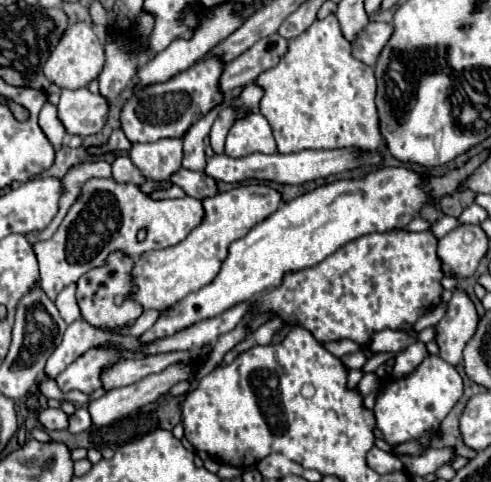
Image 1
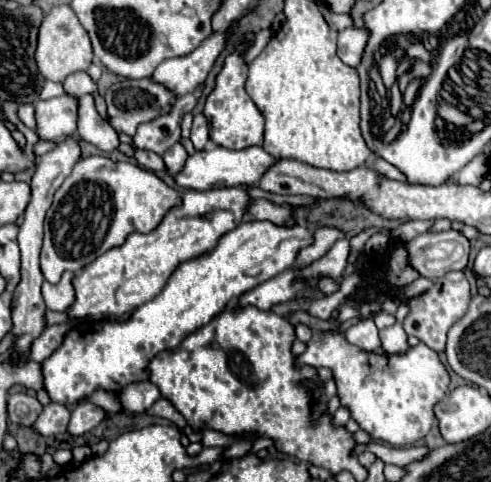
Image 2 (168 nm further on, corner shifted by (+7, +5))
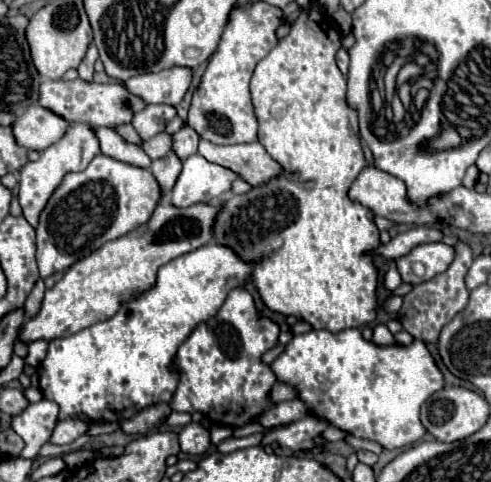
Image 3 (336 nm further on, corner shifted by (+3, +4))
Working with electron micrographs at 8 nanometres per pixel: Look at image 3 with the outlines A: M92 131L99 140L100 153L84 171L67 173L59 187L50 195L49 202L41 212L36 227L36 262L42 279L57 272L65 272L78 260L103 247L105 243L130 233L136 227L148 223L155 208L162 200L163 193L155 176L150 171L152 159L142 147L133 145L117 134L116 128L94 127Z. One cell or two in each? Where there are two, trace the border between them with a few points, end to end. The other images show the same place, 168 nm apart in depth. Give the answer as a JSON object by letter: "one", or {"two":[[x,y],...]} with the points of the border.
{"A":{"two":[[100,153],[102,152],[130,164],[149,169]]}}

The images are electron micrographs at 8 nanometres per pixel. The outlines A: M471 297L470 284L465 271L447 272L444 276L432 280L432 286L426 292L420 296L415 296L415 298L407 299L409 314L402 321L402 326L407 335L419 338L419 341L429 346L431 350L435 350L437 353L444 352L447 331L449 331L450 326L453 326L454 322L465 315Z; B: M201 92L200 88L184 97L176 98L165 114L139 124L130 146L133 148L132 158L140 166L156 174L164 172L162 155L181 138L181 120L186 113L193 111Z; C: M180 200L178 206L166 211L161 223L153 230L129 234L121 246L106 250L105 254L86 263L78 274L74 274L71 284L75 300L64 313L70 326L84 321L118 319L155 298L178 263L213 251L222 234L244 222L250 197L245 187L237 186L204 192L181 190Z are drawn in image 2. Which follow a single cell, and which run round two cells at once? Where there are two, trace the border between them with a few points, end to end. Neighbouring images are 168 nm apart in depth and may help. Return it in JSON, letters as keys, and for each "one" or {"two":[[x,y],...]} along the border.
{"A":"one","B":{"two":[[132,143],[134,142],[141,149],[155,151],[161,156]]},"C":"one"}

